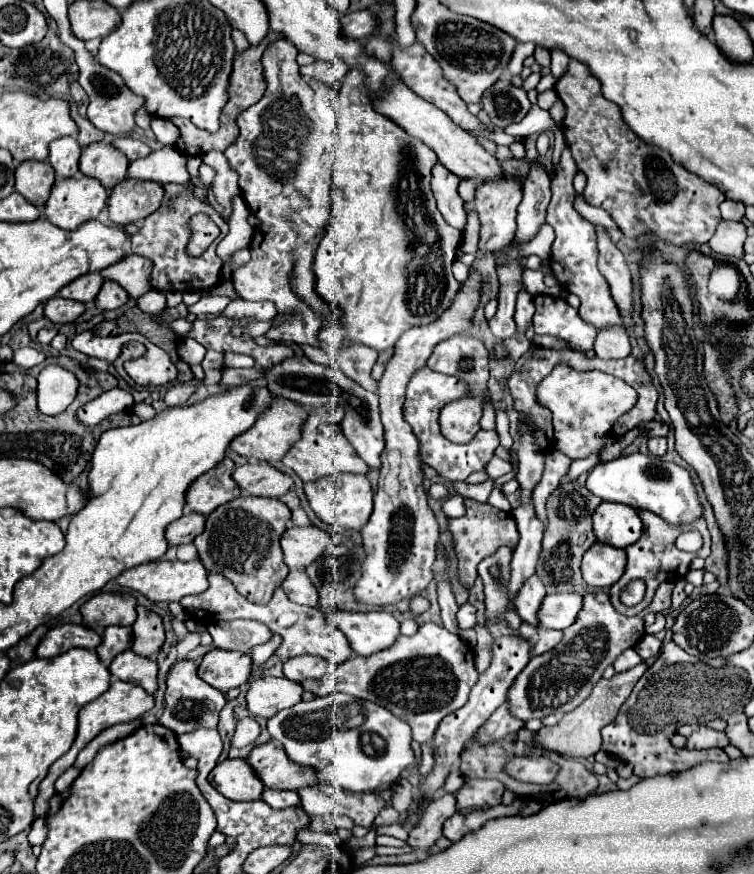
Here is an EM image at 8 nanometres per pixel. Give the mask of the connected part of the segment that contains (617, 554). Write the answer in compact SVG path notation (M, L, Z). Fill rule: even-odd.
M595 543L583 555L581 571L587 585L595 587L611 587L625 573L627 555L623 549L615 549L605 543Z

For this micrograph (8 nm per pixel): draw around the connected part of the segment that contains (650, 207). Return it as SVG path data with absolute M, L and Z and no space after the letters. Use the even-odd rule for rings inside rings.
M571 61L567 73L555 83L555 91L559 99L565 103L565 119L561 125L565 143L569 145L573 153L577 169L587 175L587 187L583 191L587 203L605 209L611 215L611 219L617 223L617 227L623 231L625 237L637 239L649 233L649 235L655 235L657 239L665 239L667 243L675 247L683 247L687 243L701 245L713 237L715 227L721 221L719 205L725 201L725 195L717 187L705 183L697 175L673 163L667 151L645 145L641 139L637 139L635 133L631 133L629 127L623 123L619 107L603 99L601 85L585 69L583 63Z

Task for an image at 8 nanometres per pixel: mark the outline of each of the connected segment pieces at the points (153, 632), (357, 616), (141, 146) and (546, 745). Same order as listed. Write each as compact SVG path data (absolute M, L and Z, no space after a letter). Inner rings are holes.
M137 607L137 621L133 623L133 651L159 651L165 643L163 621L157 613Z
M331 611L329 619L347 635L357 655L373 655L391 647L399 635L399 621L387 611Z
M113 139L111 141L119 151L125 153L125 157L131 161L137 161L137 159L143 159L151 153L149 145L145 145L143 141L137 141L137 139Z
M639 663L637 667L633 667L625 673L615 673L611 679L601 679L601 683L597 683L597 687L593 687L589 699L585 699L585 703L581 703L581 707L565 713L563 719L555 727L539 729L533 737L533 743L543 747L543 749L557 751L559 755L565 755L565 757L595 755L601 749L601 733L599 733L601 727L609 725L617 717L617 711L621 709L625 699L631 695L635 683L645 673L645 669L647 669L647 665Z

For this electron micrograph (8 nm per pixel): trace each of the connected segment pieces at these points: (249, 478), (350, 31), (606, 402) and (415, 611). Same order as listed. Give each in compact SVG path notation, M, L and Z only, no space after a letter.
M257 461L235 467L233 479L245 495L259 495L259 497L279 499L293 487L293 479L287 473L281 473L275 467L261 465Z
M369 9L341 17L341 27L345 35L349 35L349 39L361 39L361 41L369 39L371 33L375 31L375 25L377 21Z
M553 367L537 385L537 401L553 413L555 449L569 459L601 455L603 445L613 435L613 423L635 403L635 391L625 381L601 371L575 371L571 367Z
M415 595L411 601L409 601L409 613L413 615L413 619L417 619L421 613L425 613L429 609L429 601L421 595Z

